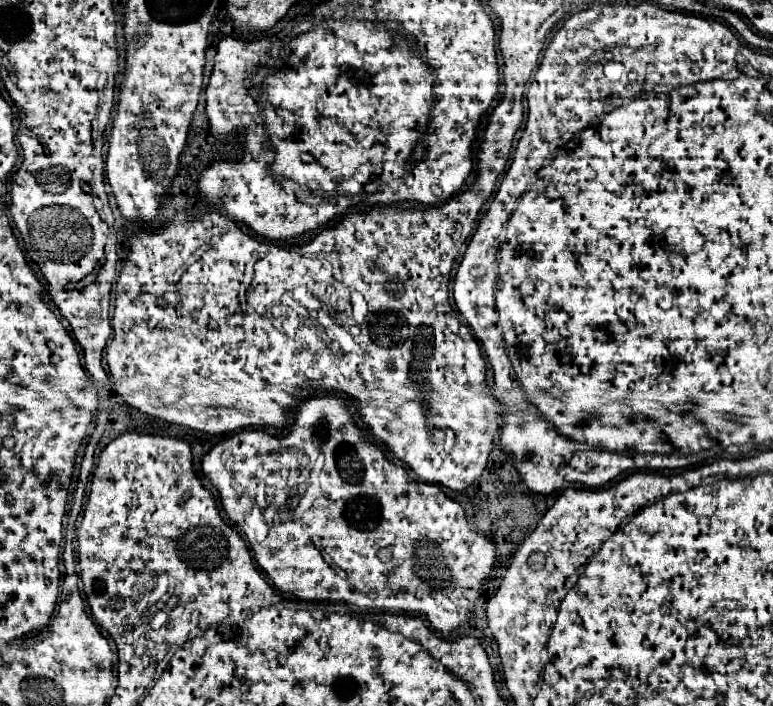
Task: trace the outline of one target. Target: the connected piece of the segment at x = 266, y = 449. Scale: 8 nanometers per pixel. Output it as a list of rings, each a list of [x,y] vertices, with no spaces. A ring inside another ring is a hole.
[[[333,395],[305,399],[295,409],[293,419],[295,423],[285,437],[269,435],[261,429],[245,429],[221,441],[203,457],[203,475],[217,487],[227,517],[241,527],[255,561],[273,585],[281,593],[293,593],[307,601],[347,601],[367,609],[419,613],[429,617],[433,629],[441,635],[449,635],[467,623],[471,607],[483,595],[481,585],[495,565],[495,545],[475,531],[469,531],[461,505],[449,499],[438,485],[419,484],[403,467],[389,463],[375,445],[359,435],[361,431],[343,399]],[[319,455],[325,455],[325,467],[317,483],[313,483],[309,481],[309,471]],[[305,513],[319,515],[319,529],[305,529],[303,525],[303,533],[287,535],[287,529]]]

